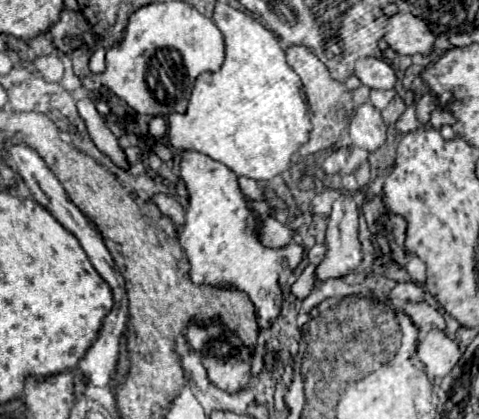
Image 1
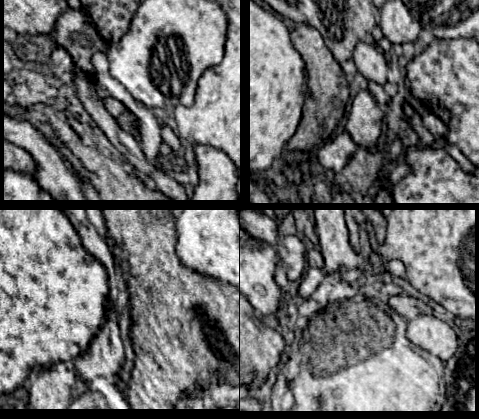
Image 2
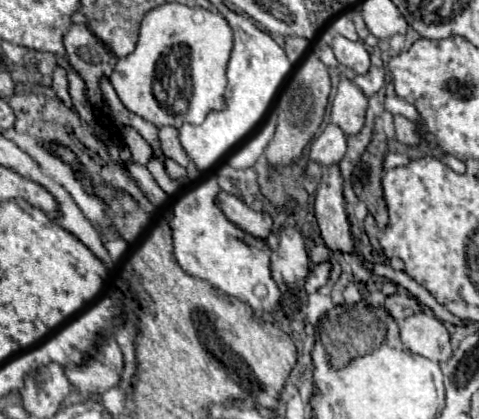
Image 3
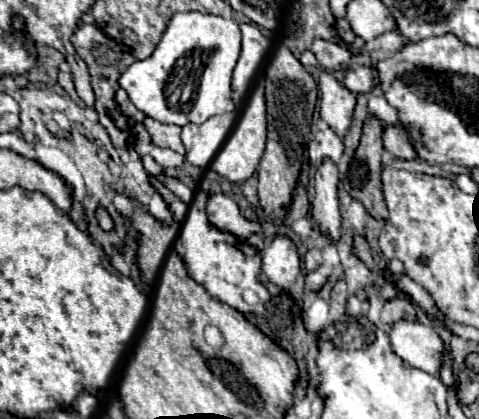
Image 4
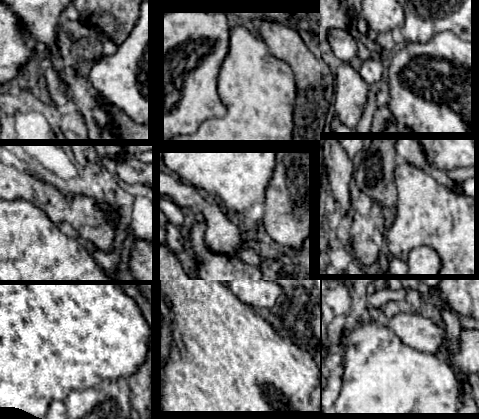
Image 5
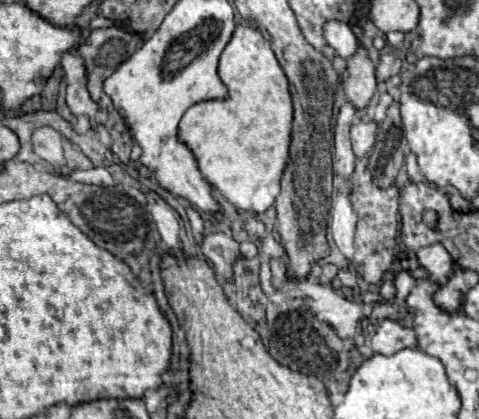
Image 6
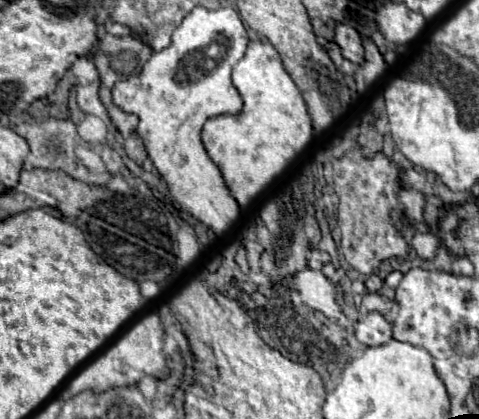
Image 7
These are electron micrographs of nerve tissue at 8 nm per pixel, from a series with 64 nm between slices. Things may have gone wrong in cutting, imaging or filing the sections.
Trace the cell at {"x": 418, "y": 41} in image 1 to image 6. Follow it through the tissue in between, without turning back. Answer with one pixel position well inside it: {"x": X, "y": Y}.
{"x": 395, "y": 12}

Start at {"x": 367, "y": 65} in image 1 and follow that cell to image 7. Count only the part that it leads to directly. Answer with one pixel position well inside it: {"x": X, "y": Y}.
{"x": 348, "y": 39}

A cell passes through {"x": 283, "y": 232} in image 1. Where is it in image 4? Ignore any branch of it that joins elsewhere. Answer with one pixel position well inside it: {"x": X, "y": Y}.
{"x": 223, "y": 211}

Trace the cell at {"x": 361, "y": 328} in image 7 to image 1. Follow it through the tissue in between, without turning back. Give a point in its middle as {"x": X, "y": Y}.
{"x": 439, "y": 355}

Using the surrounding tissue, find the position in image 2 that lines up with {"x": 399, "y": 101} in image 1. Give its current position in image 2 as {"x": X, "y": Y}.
{"x": 396, "y": 101}

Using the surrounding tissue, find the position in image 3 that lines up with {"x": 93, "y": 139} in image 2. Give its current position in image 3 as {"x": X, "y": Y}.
{"x": 101, "y": 168}

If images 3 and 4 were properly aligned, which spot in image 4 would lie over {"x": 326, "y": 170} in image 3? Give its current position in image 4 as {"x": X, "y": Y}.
{"x": 318, "y": 174}

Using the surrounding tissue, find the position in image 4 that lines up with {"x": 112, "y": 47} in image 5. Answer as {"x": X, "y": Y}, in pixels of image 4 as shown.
{"x": 143, "y": 59}

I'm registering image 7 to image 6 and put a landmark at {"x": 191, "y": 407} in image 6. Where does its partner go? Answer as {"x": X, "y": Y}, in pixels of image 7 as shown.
{"x": 182, "y": 384}

